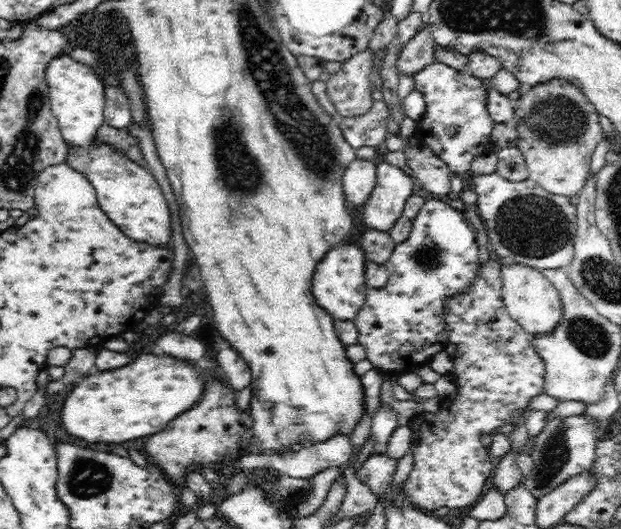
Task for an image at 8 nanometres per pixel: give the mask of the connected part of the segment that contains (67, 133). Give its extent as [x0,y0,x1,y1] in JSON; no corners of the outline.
[45,55,173,247]

